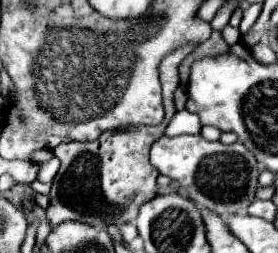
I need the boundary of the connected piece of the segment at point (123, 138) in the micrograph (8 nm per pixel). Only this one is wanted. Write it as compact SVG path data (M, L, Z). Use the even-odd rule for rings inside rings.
M197 43L177 47L173 53L165 55L159 65L165 107L165 119L159 125L131 125L117 131L103 131L95 141L71 141L53 149L53 155L61 159L59 173L49 193L51 203L47 207L47 221L53 227L63 221L83 221L95 227L105 227L113 221L123 223L123 219L125 223L129 223L137 217L139 207L155 197L155 175L159 175L159 171L149 163L149 149L159 137L163 137L167 123L175 115L173 93L179 85L177 67L195 47Z

